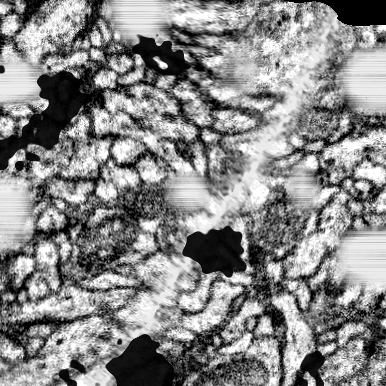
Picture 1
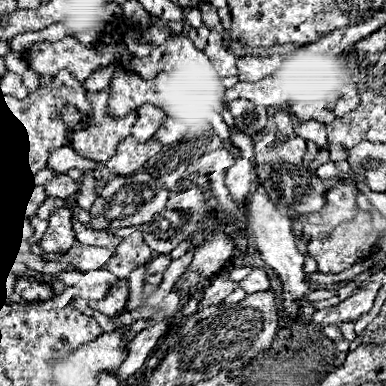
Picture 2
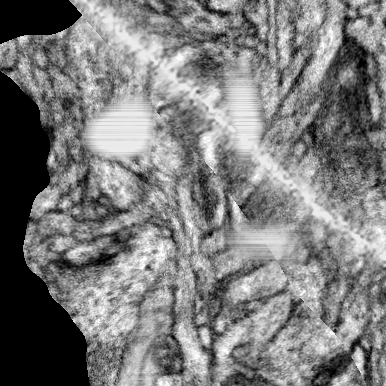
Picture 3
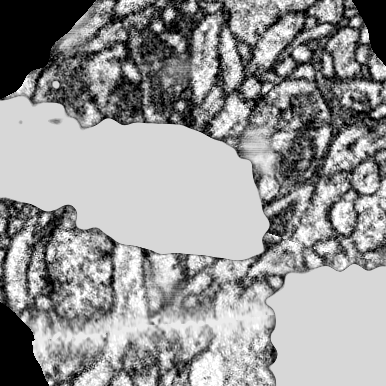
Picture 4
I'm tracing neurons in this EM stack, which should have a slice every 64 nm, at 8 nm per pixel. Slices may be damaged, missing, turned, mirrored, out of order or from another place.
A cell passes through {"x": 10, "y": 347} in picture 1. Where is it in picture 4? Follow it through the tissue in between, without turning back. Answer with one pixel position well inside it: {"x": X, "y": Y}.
{"x": 330, "y": 8}

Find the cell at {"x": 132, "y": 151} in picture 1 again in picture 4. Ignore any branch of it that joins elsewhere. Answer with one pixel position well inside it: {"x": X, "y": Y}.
{"x": 365, "y": 179}

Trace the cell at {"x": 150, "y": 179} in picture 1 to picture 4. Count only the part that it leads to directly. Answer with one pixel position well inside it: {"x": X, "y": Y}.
{"x": 343, "y": 215}

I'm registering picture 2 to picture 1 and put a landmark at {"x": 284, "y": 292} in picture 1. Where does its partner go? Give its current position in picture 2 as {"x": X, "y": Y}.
{"x": 286, "y": 252}

